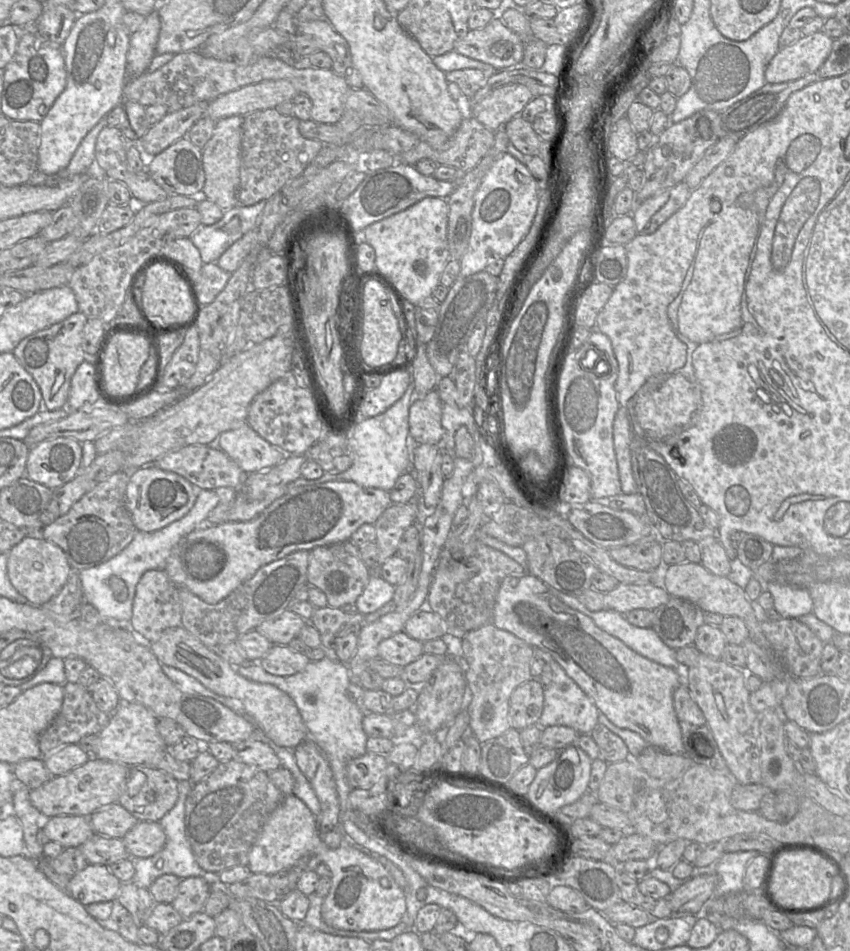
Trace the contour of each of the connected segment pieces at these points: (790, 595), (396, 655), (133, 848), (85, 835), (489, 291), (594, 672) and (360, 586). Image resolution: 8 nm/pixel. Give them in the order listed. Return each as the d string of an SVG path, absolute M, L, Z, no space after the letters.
M771 582L766 586L774 599L774 608L782 618L797 618L813 611L813 601L806 589L796 589Z
M404 631L382 640L378 645L379 658L401 667L416 661L423 653L423 642L411 638Z
M139 821L122 840L130 858L148 858L164 848L166 835L159 822Z
M75 815L45 818L42 829L50 841L59 843L64 849L79 847L94 834L88 817Z
M485 270L469 276L459 276L449 287L445 300L440 304L438 323L433 338L426 344L428 360L437 374L448 376L456 365L461 351L467 351L467 342L479 320L485 320L492 307L498 287L498 277Z
M528 571L522 577L505 577L499 588L492 623L548 653L613 724L638 733L648 745L671 754L684 754L681 728L673 705L673 693L683 683L680 674L638 654L618 638L601 630L590 617L561 602L552 589Z
M346 541L309 551L307 583L320 589L326 595L328 606L332 608L354 604L368 584L370 569L363 562L359 548Z

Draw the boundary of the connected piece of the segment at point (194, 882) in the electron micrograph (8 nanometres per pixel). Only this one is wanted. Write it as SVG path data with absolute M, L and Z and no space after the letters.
M188 877L182 879L178 894L171 903L177 912L184 918L201 912L211 893L211 884L203 877Z

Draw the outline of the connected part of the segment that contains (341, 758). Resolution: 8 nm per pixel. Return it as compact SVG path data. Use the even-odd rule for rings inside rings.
M326 656L320 661L310 661L302 671L290 676L270 674L258 662L248 661L235 668L241 676L254 682L272 684L293 699L307 728L308 737L322 750L330 764L340 806L339 822L346 820L346 811L351 809L349 794L353 790L348 782L347 764L367 752L368 739L362 727L366 711L360 704L361 687L352 683L348 665ZM307 695L312 695L314 702L308 702Z

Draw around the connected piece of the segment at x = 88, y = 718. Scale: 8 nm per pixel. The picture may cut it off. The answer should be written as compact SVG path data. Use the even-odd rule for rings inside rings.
M66 682L63 690L64 698L61 710L39 739L42 756L46 756L64 745L78 744L85 736L97 735L107 726L111 716L97 707L91 693L80 684Z

